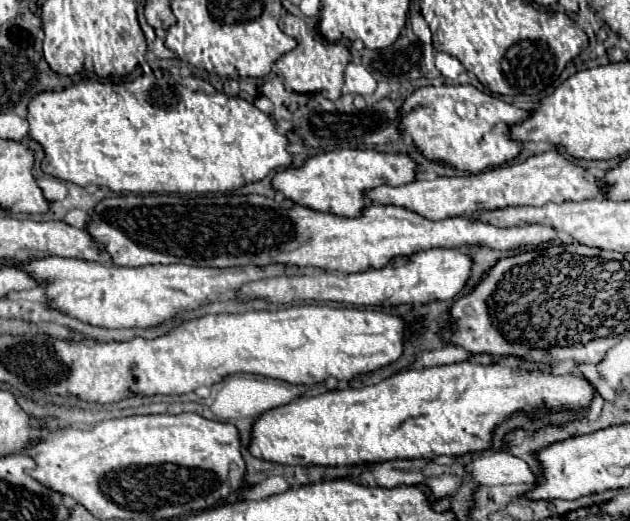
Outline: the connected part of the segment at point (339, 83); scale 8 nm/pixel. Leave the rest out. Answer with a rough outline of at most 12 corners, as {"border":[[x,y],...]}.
{"border":[[287,13],[281,31],[297,41],[277,61],[285,87],[323,93],[331,101],[343,89],[351,61],[341,43],[309,33]]}

